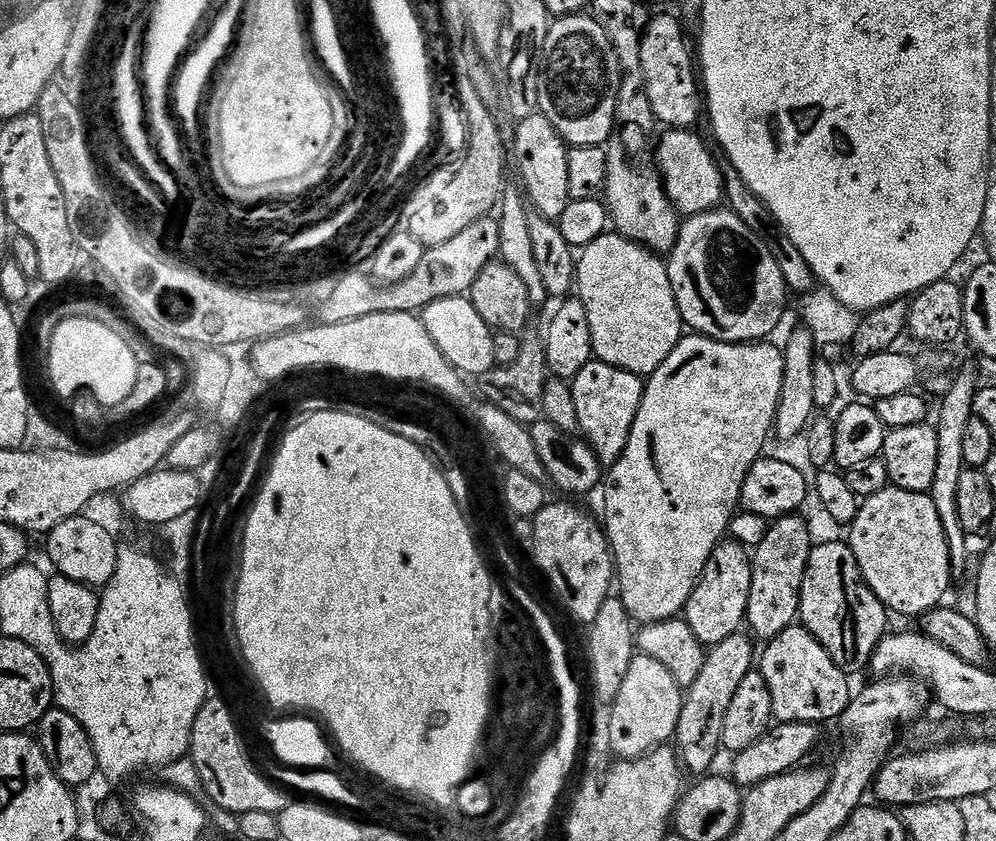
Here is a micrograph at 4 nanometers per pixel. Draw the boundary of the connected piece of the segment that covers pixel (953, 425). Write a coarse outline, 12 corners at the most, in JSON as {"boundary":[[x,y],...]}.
{"boundary":[[960,372],[943,393],[938,467],[929,496],[950,546],[953,577],[968,568],[958,517],[962,441],[978,383]]}

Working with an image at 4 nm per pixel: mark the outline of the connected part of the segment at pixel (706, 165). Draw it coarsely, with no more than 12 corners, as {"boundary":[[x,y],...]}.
{"boundary":[[692,130],[656,148],[664,189],[681,217],[725,199],[717,157]]}

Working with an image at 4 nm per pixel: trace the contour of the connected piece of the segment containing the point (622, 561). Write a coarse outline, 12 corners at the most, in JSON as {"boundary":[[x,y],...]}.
{"boundary":[[685,334],[607,469],[633,621],[675,620],[782,394],[772,342]]}

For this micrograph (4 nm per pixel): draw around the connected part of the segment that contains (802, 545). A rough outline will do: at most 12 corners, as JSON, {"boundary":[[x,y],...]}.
{"boundary":[[803,515],[771,521],[751,553],[747,627],[793,627],[814,541]]}

